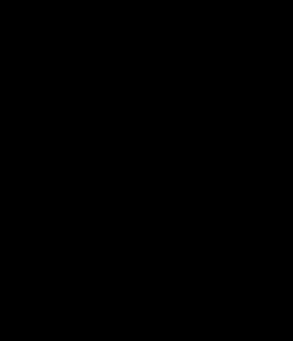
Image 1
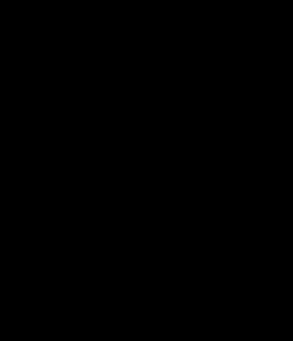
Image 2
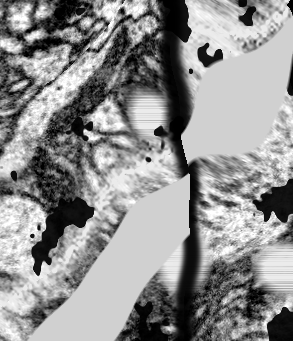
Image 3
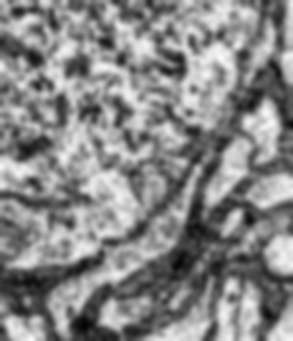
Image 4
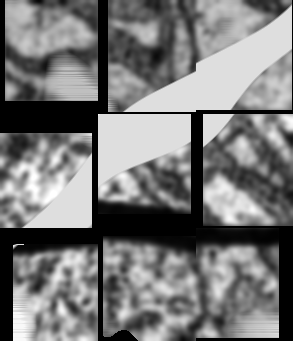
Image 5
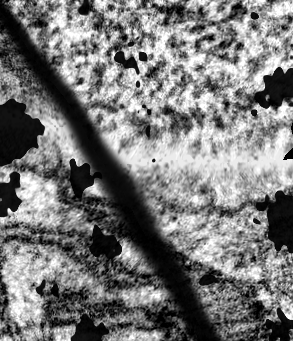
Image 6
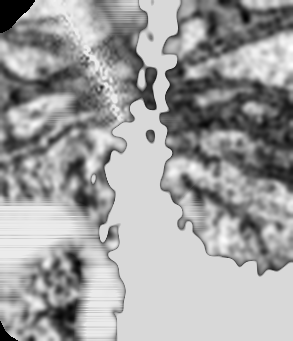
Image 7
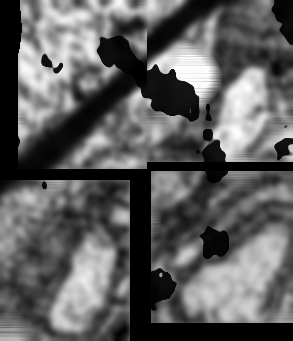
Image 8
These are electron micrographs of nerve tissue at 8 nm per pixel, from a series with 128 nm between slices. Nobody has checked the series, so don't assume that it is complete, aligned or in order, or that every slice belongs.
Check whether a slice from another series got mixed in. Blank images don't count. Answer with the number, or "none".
3

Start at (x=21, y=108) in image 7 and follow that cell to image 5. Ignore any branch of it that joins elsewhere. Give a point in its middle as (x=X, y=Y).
(x=233, y=209)

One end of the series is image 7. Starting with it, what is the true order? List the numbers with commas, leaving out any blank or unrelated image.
7, 4, 5, 8, 6

